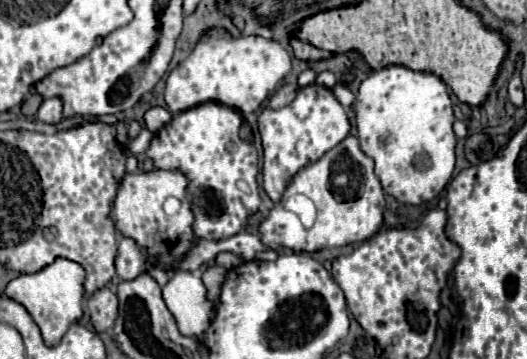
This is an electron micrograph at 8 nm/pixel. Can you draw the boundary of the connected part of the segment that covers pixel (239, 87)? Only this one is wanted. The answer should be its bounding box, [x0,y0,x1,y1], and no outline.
[164,27,292,115]

